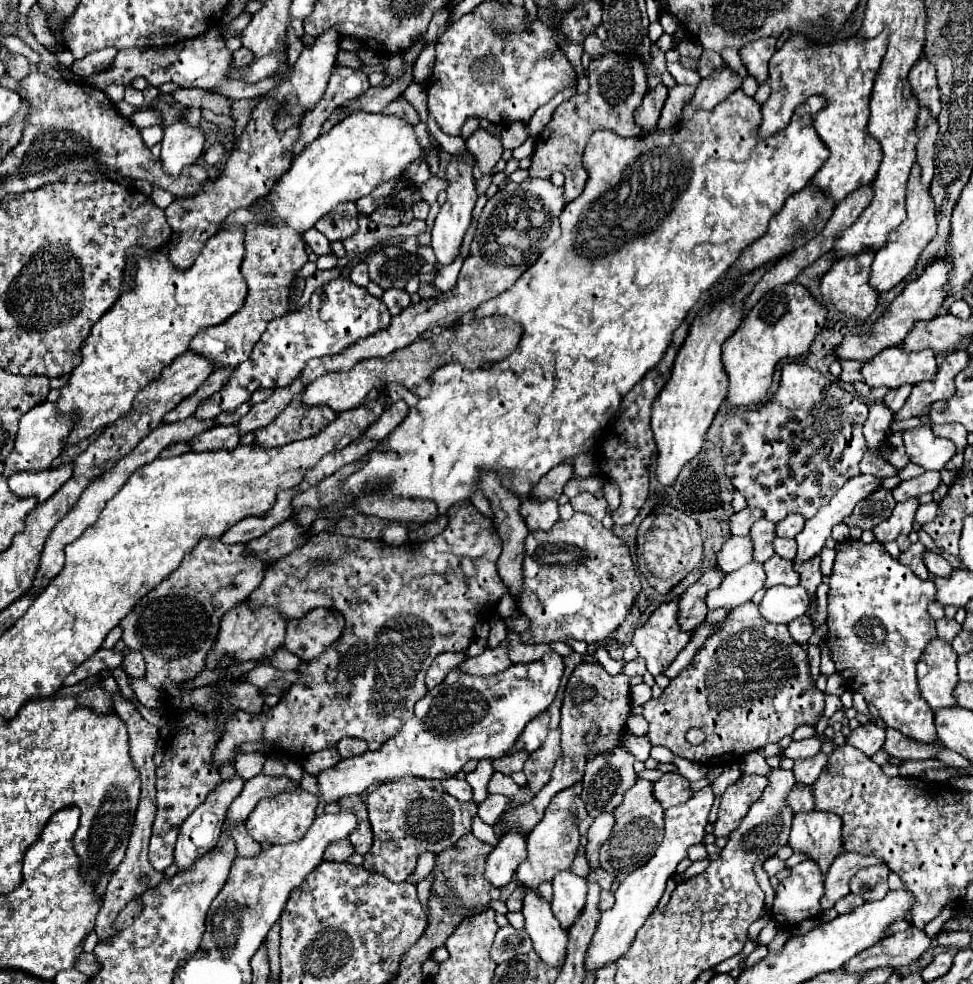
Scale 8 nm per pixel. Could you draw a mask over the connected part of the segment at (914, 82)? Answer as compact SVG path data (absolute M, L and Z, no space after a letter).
M921 56L909 72L909 84L919 104L925 104L929 112L937 118L941 104L939 104L939 86L937 86L937 76L935 76L935 66Z

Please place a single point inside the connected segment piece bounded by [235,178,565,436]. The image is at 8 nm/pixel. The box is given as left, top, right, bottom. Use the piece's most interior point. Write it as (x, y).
(515, 226)

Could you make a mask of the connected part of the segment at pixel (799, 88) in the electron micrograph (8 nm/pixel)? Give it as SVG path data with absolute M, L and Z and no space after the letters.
M795 34L783 44L783 48L775 50L769 60L771 96L761 106L763 122L757 128L759 138L765 140L777 134L781 128L789 126L797 104L801 104L809 96L823 96L827 104L813 116L813 122L817 122L817 134L829 148L831 156L817 172L817 188L835 204L845 200L861 186L871 184L882 161L881 146L869 136L867 120L873 80L885 56L885 50L887 34L879 34L873 40L849 38L841 44L829 46L809 46L801 34Z

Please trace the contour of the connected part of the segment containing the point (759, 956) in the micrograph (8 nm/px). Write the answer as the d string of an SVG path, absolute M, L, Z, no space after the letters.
M758 943L757 948L747 957L745 961L746 968L752 967L754 964L766 957L767 954L768 947Z

